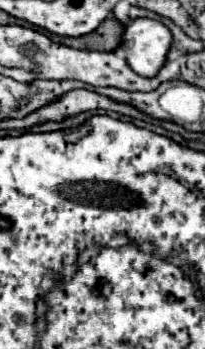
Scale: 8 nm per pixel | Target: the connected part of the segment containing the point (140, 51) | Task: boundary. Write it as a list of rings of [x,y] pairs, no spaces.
[[[135,18],[125,26],[119,48],[125,52],[127,64],[139,76],[153,78],[165,64],[165,56],[171,48],[171,32],[159,20]]]

